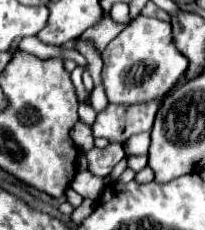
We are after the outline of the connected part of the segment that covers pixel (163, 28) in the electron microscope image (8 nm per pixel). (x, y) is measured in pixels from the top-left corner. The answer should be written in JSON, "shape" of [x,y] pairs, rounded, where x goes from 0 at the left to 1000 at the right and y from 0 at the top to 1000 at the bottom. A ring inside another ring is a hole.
{"shape":[[[668,70],[571,165],[551,165],[512,226],[502,226],[502,365],[532,443],[551,452],[678,452],[717,443],[776,417],[805,417],[873,330],[912,304],[922,261],[854,209],[844,157],[834,157],[834,104],[766,87],[766,78],[717,78],[717,70]],[[678,278],[688,322],[668,330],[649,296]]]}

